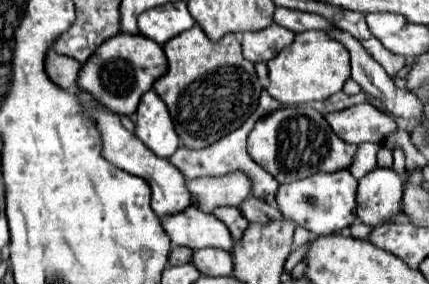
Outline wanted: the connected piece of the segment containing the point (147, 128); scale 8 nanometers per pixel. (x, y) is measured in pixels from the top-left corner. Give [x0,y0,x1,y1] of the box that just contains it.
[134,91,180,159]

